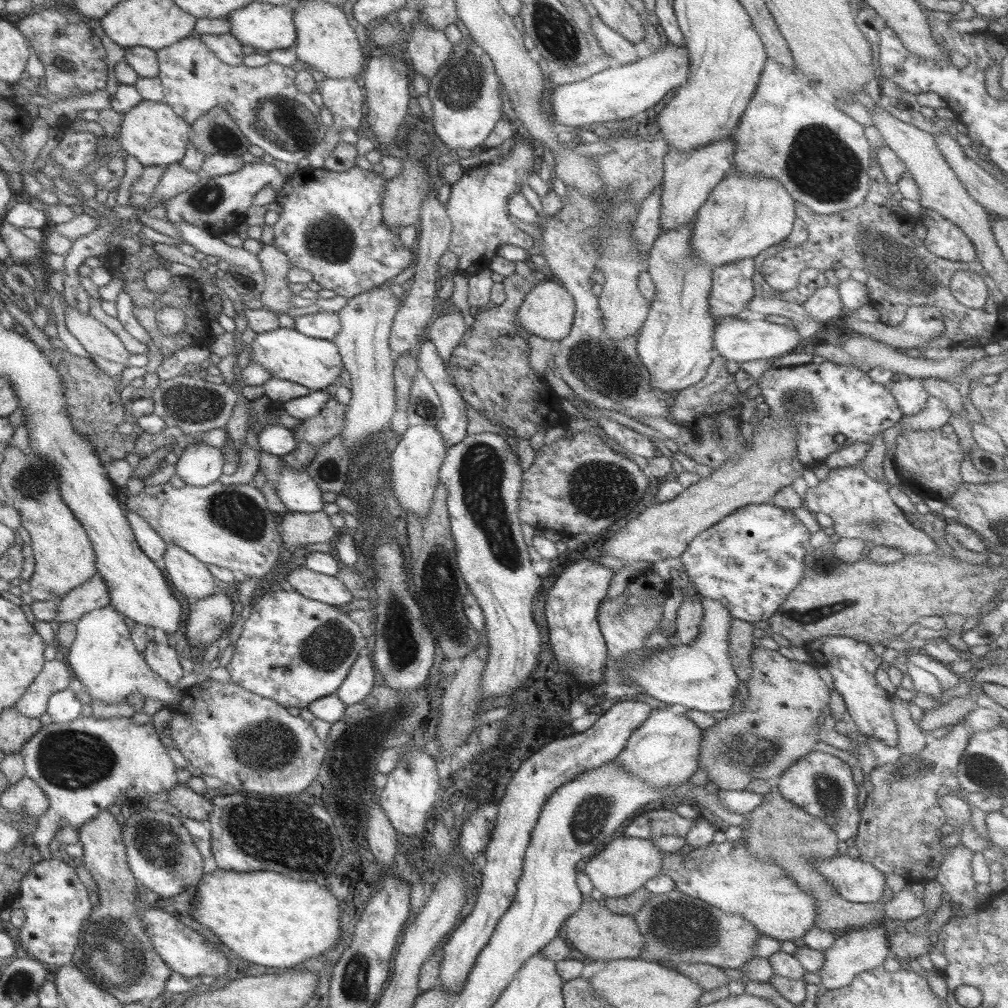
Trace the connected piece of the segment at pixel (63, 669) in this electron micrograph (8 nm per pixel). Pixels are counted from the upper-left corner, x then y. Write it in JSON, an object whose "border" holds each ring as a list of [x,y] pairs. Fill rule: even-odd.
{"border":[[[58,659],[46,661],[38,676],[13,707],[24,716],[38,719],[47,710],[52,694],[68,689],[72,678],[68,664]]]}

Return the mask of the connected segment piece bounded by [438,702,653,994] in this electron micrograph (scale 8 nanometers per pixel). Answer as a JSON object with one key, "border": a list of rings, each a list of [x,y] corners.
{"border":[[[620,702],[614,704],[614,706],[599,716],[588,730],[551,741],[537,751],[535,750],[531,757],[519,766],[518,770],[510,778],[510,782],[506,786],[506,793],[498,804],[498,815],[491,834],[491,841],[484,852],[482,852],[482,884],[480,884],[479,894],[476,896],[476,904],[474,904],[472,912],[460,920],[458,928],[454,929],[454,933],[443,946],[443,961],[440,961],[440,974],[438,975],[440,988],[444,988],[448,992],[456,992],[456,994],[461,991],[468,974],[470,974],[476,962],[476,958],[478,958],[478,954],[490,940],[500,917],[504,915],[510,908],[512,901],[514,901],[516,885],[518,885],[518,879],[522,875],[524,855],[529,846],[532,829],[538,822],[541,807],[544,806],[546,800],[550,798],[550,795],[556,788],[560,788],[562,784],[574,780],[574,776],[578,776],[580,772],[590,770],[590,768],[598,768],[598,766],[614,760],[622,752],[622,749],[626,747],[626,741],[628,741],[632,732],[642,725],[652,711],[653,709],[650,706],[646,706],[642,702]]]}

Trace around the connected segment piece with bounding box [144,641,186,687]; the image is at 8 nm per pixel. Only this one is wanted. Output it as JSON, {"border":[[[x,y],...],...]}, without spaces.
{"border":[[[149,641],[144,649],[144,658],[150,669],[156,671],[162,679],[166,679],[166,682],[171,686],[177,687],[178,681],[186,674],[173,644],[159,644]]]}

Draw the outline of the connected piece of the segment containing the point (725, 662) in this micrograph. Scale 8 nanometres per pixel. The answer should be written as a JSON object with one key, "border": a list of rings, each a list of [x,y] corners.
{"border":[[[702,598],[701,604],[703,606],[703,620],[699,636],[694,642],[664,649],[653,649],[648,652],[645,658],[634,663],[634,666],[621,668],[621,673],[634,681],[635,688],[638,688],[639,693],[644,690],[642,694],[652,696],[664,704],[679,704],[702,713],[729,711],[733,707],[739,685],[739,678],[734,672],[732,662],[730,662],[730,654],[728,654],[730,650],[728,650],[727,637],[733,619],[728,610],[717,601]]]}

